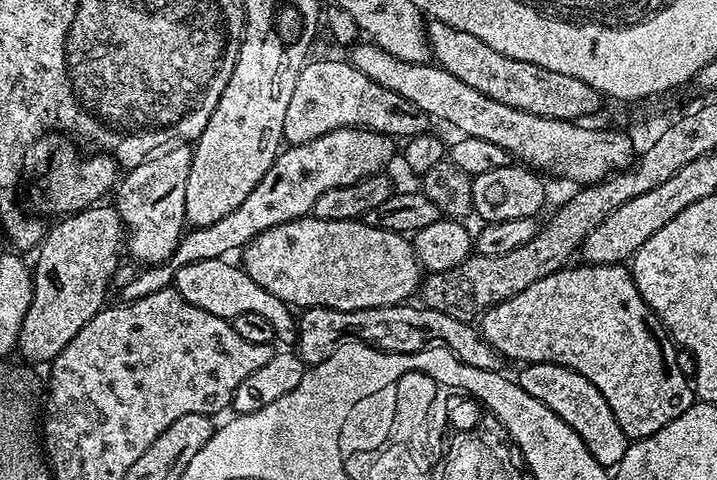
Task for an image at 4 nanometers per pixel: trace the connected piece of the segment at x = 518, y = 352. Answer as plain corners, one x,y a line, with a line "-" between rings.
581,263
579,267
559,268
557,272
546,274
546,278
538,278
534,286
526,286
522,294
514,294
514,298
487,308
478,320
480,333
505,361
520,360
521,365
550,362
582,374
582,378
606,398
629,441
641,440
662,430
662,426
674,422
674,418
692,407
693,385
676,365
674,341
642,298
631,271
623,263

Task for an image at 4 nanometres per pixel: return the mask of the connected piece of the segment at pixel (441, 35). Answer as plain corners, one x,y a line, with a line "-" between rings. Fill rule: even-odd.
429,19
426,31
431,59
439,67
454,74
458,82
474,86
478,94
486,94
486,98
502,102
502,106
510,106
526,114
538,114
538,118
573,122
587,121
584,119
594,115
600,108
600,92
579,78
570,78
570,74
546,70
542,66
534,66
534,62
518,62
518,58
506,58
506,54
498,54
498,50
474,38
474,34
466,34
466,30
454,30
454,26
446,26
446,22
441,20

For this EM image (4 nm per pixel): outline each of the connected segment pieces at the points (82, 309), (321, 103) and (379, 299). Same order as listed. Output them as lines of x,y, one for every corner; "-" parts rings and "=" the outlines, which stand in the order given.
108,202
65,216
45,231
38,245
40,257
31,269
33,300
22,320
18,341
18,352
25,361
55,360
74,334
100,313
106,304
104,295
110,292
111,276
122,263
120,252
122,256
125,244
120,211
=
309,59
302,74
298,74
298,83
294,85
294,95
286,110
284,138
289,145
305,144
322,134
330,134
339,128
365,128
371,132
380,132
393,138
409,138
429,131
430,118
414,102
378,86
374,78
366,78
347,59
316,60
=
309,214
299,220
282,222
282,226
274,226
254,237
243,249
243,256
244,272
250,274
262,290
270,290
274,298
282,298
282,302
296,310
329,308
349,312
402,304
417,295
422,283
422,269
416,260
411,239
399,232
365,224
363,219
330,222

